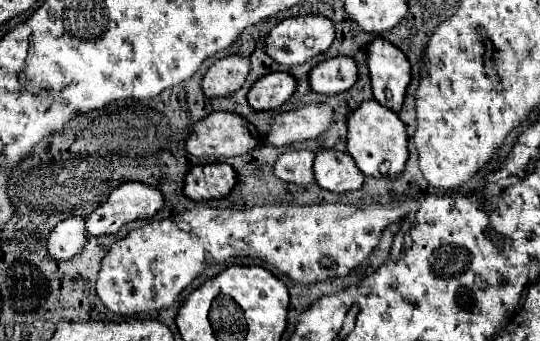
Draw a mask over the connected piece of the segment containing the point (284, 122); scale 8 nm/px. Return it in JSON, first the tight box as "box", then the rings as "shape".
{"box":[267,104,331,146],"shape":[[[309,104],[297,110],[281,112],[271,120],[267,144],[289,146],[295,142],[317,138],[331,126],[331,118],[331,106],[327,104]]]}

